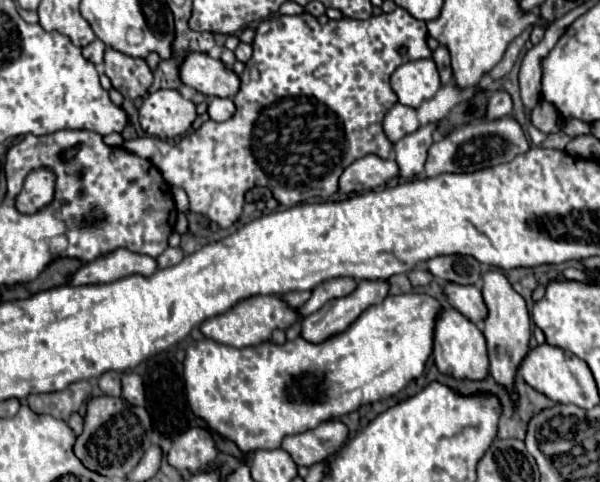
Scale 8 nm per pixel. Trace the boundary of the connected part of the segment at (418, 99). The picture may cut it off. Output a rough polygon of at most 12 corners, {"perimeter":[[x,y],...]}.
{"perimeter":[[432,58],[402,64],[390,82],[398,102],[418,108],[442,86]]}

